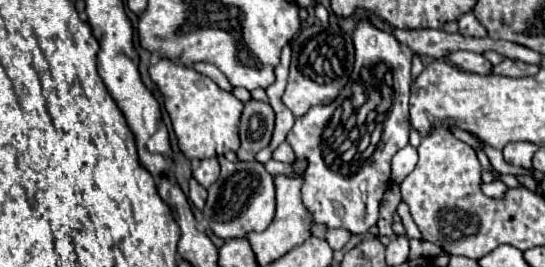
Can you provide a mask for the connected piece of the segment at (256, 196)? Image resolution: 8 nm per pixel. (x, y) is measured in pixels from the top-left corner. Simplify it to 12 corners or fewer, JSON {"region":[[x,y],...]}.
{"region":[[218,157],[202,215],[216,237],[264,231],[272,175],[258,161]]}

